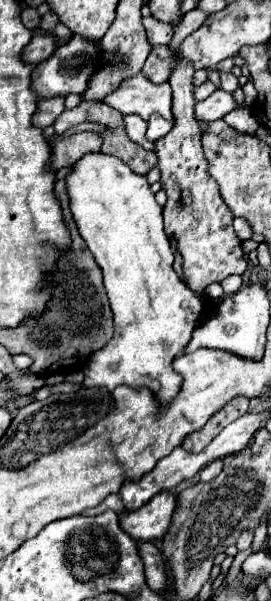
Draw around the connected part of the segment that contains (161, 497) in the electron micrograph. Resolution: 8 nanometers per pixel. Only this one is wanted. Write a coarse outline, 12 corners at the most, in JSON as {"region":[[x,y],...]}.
{"region":[[159,492],[121,518],[135,540],[163,538],[177,510],[175,492]]}

